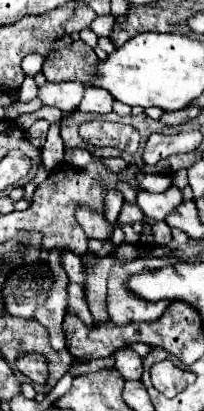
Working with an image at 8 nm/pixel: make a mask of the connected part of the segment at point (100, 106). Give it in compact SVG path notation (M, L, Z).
M88 86L86 92L84 92L84 100L80 102L80 108L78 110L80 112L108 114L108 112L112 112L112 102L114 102L114 98L110 96L110 92Z

